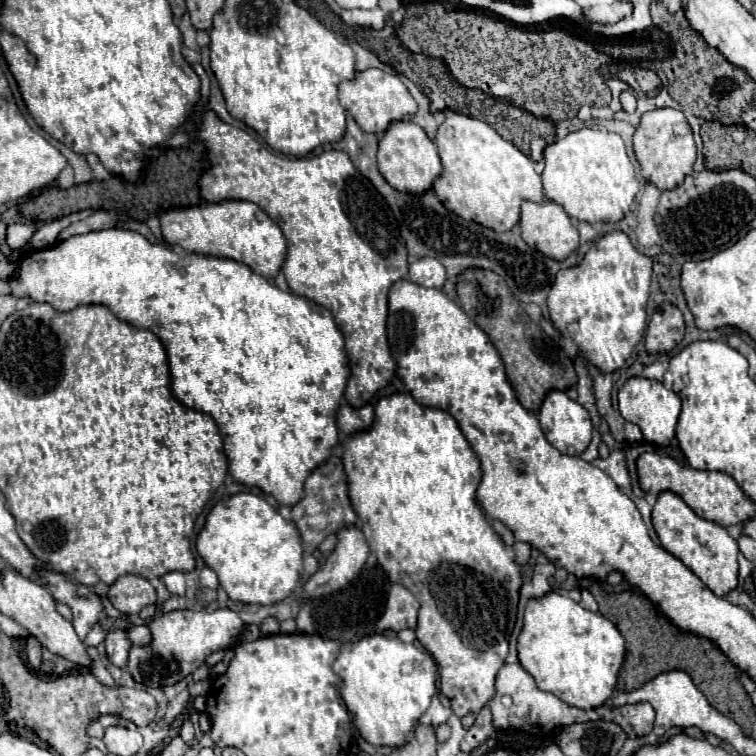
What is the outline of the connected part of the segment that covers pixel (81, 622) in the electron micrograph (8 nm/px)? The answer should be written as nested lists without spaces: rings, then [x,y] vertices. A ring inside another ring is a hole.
[[[40,571],[40,583],[48,587],[48,591],[52,593],[52,597],[56,601],[64,601],[72,613],[72,625],[78,633],[80,639],[86,637],[86,633],[90,631],[90,627],[94,623],[98,623],[100,615],[102,615],[102,603],[98,599],[98,595],[92,593],[90,587],[84,587],[80,583],[74,583],[70,579],[66,579],[60,573],[54,571]]]

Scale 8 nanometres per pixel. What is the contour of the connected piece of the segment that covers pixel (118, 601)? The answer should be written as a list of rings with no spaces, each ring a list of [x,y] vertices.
[[[122,575],[116,583],[110,585],[108,591],[110,603],[122,613],[140,613],[150,603],[156,603],[156,591],[148,583],[148,579],[136,575]]]

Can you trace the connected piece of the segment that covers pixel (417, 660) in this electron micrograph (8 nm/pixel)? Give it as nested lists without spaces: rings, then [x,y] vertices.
[[[380,633],[362,637],[356,643],[344,643],[340,649],[340,655],[336,657],[332,665],[336,677],[338,677],[338,693],[342,701],[346,703],[348,711],[352,713],[354,727],[360,733],[362,739],[366,739],[370,745],[388,745],[388,747],[400,747],[406,743],[406,737],[416,727],[418,719],[424,715],[424,711],[430,705],[430,699],[436,693],[436,663],[432,655],[426,649],[418,649],[414,645],[402,643],[398,637],[384,637]]]

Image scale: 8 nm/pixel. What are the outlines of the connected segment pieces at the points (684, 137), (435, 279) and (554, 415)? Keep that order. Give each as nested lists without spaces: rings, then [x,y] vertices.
[[[662,107],[644,113],[634,133],[634,153],[646,181],[652,181],[660,189],[672,189],[680,185],[684,177],[692,171],[692,165],[696,161],[696,145],[684,113],[672,107]]]
[[[422,257],[410,265],[408,279],[412,283],[424,285],[424,287],[438,287],[442,289],[446,283],[446,269],[440,265],[440,261],[432,257]]]
[[[550,391],[538,413],[546,439],[568,455],[580,455],[592,441],[590,413],[564,391]]]

